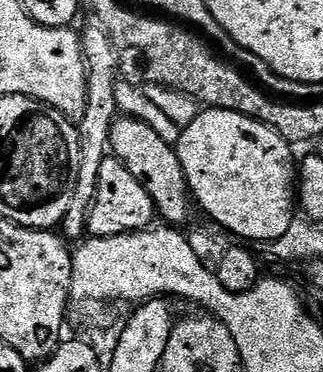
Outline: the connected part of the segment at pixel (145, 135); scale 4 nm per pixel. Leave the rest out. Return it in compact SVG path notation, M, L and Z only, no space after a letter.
M121 115L112 125L110 148L115 159L123 160L126 170L130 170L130 174L134 174L138 182L142 182L142 186L156 203L157 213L161 217L165 216L169 225L184 226L180 224L191 218L194 197L188 191L188 179L175 147L164 142L146 122Z

